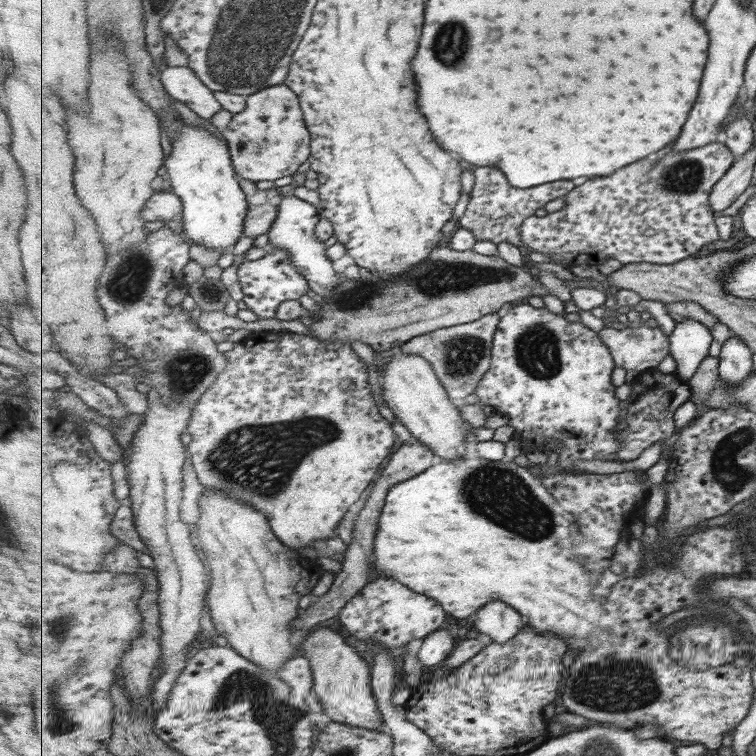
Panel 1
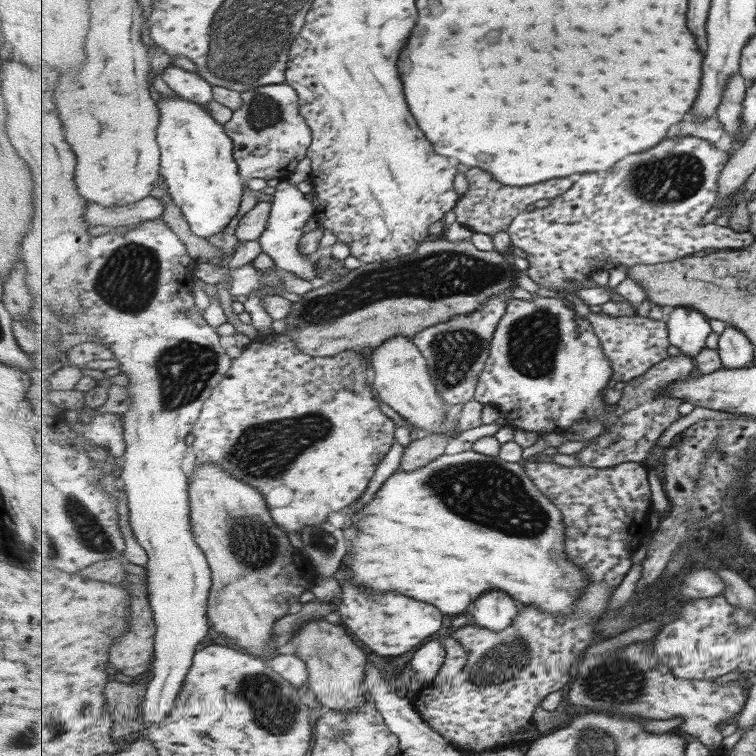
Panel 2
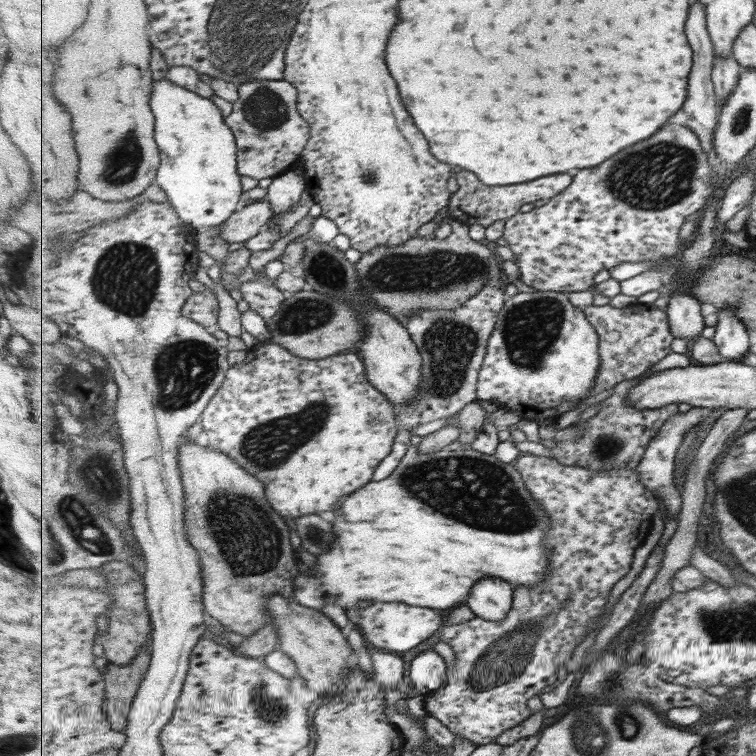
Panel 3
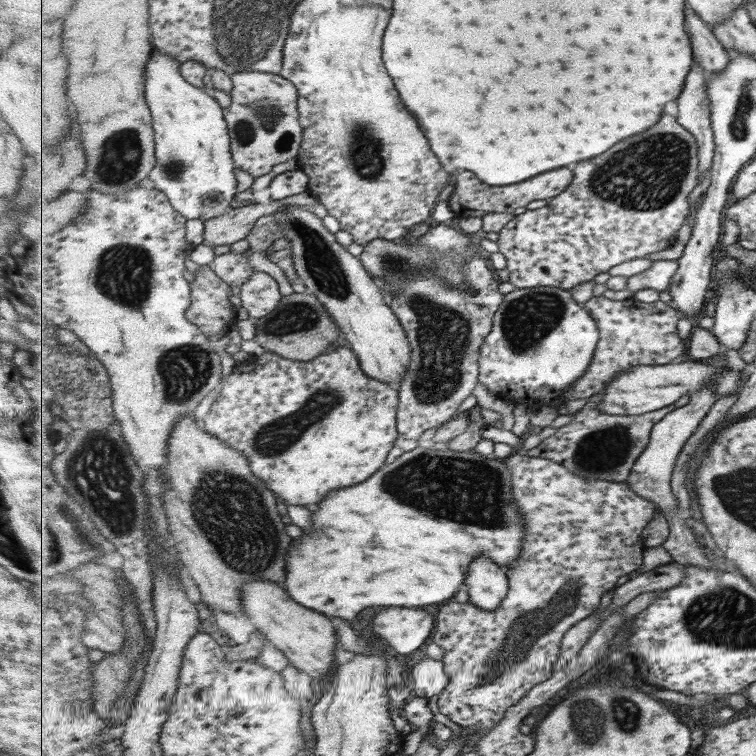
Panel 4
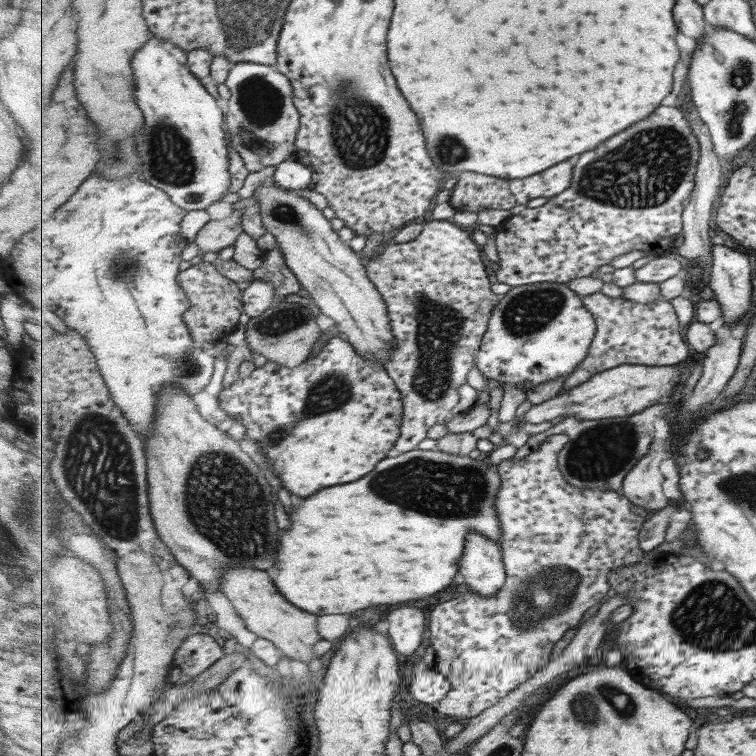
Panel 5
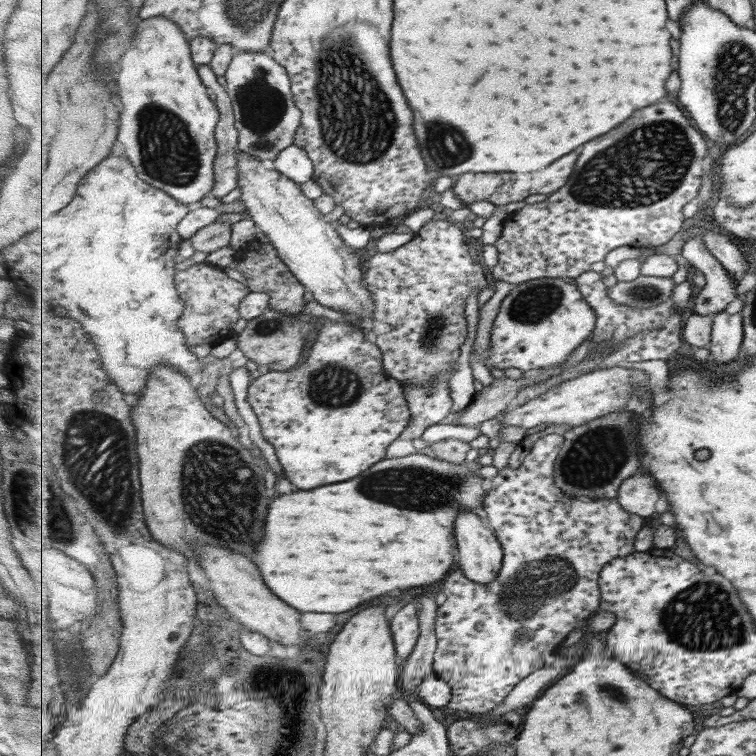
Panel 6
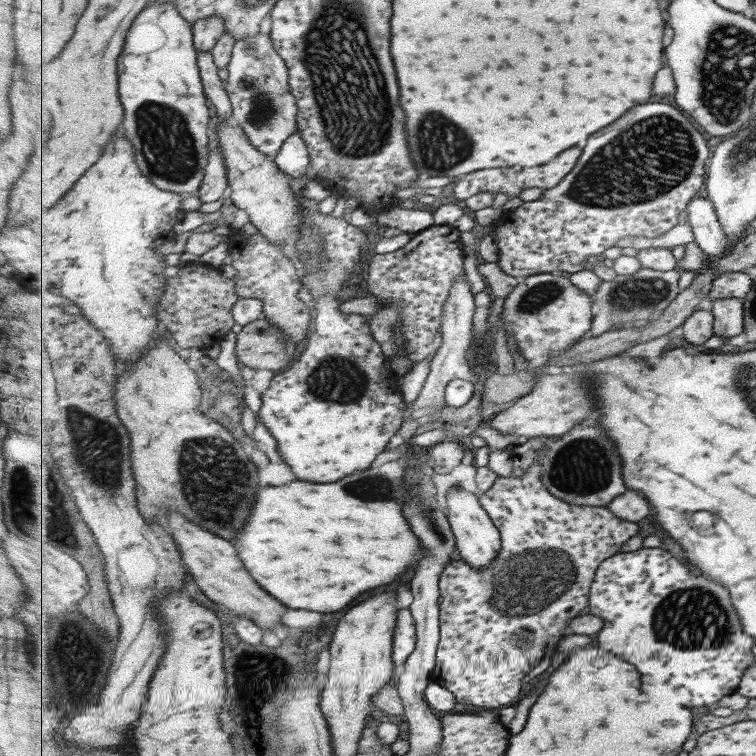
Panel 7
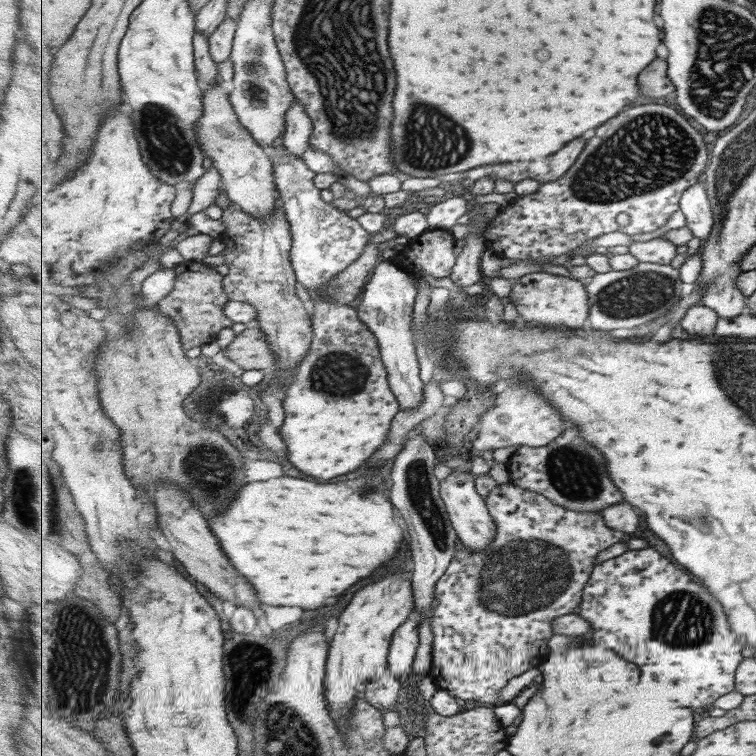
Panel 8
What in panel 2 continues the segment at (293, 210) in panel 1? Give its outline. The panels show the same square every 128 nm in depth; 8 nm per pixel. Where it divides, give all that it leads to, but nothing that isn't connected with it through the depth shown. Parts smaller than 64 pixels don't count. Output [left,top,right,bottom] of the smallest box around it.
[260,180,319,284]

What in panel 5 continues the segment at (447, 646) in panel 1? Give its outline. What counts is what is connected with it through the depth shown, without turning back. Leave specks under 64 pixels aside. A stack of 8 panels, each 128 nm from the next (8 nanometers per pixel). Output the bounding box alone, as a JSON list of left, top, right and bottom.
[409,667,452,707]

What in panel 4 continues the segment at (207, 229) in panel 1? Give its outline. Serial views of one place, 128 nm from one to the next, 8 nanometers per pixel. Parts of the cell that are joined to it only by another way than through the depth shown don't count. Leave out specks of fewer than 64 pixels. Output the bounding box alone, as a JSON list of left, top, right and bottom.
[146,48,238,219]

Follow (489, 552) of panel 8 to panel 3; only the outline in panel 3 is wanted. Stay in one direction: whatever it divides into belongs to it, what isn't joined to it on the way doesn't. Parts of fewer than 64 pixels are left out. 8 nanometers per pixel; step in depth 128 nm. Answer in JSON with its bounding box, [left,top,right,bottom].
[425,453,659,746]

